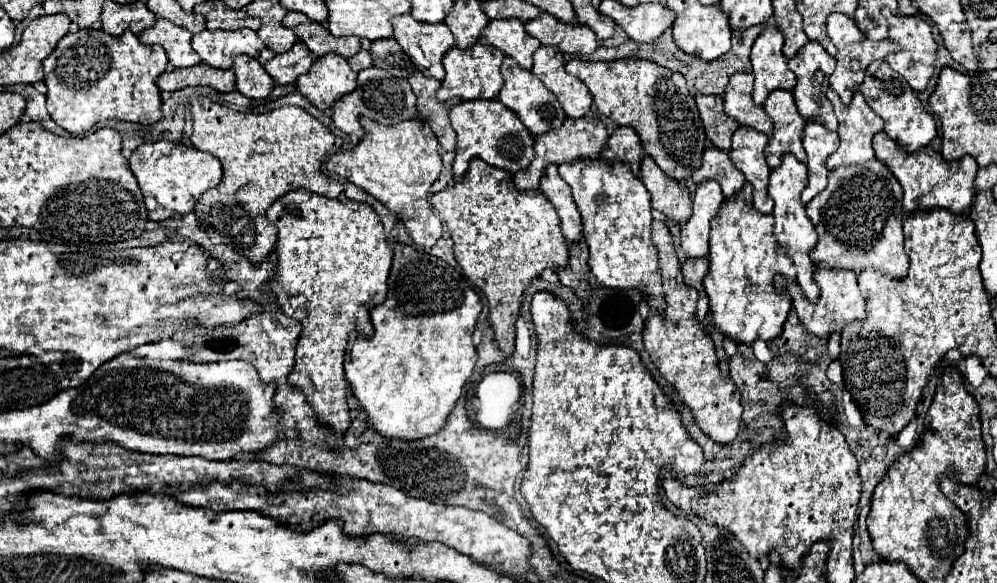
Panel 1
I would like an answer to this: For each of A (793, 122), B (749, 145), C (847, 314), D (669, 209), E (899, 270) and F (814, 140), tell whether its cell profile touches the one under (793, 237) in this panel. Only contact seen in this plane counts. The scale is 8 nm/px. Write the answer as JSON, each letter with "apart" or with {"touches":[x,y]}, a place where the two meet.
{"A":{"touches":[792,156]},"B":{"touches":[768,195]},"C":{"touches":[815,283]},"D":"apart","E":{"touches":[816,235]},"F":{"touches":[806,184]}}

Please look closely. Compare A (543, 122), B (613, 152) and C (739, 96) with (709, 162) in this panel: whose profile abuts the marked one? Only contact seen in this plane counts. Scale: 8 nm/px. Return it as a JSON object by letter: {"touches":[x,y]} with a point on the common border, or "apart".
{"A":"apart","B":"apart","C":"apart"}

